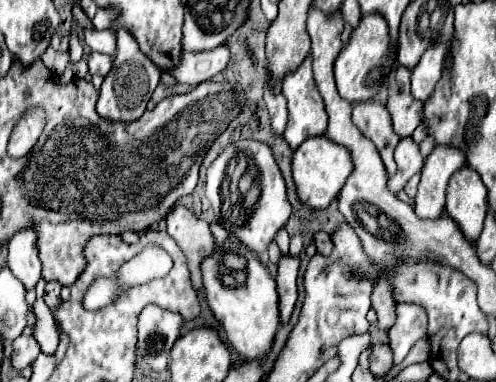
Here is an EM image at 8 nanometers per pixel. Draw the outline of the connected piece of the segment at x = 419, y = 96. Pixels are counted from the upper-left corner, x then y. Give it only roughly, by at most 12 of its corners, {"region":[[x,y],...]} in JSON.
{"region":[[447,44],[429,48],[411,70],[411,94],[425,102],[443,72]]}

